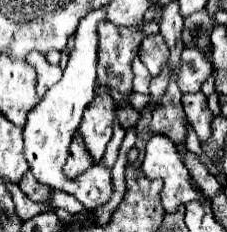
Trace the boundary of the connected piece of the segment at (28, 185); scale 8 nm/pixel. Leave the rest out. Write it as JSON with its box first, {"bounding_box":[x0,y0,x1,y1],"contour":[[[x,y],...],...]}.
{"bounding_box":[19,170,49,202],"contour":[[[27,170],[27,174],[21,178],[21,182],[19,182],[19,188],[31,198],[31,200],[35,200],[35,202],[47,202],[47,198],[49,198],[49,186],[43,186],[43,184],[39,184],[39,182],[35,182],[35,176]]]}

